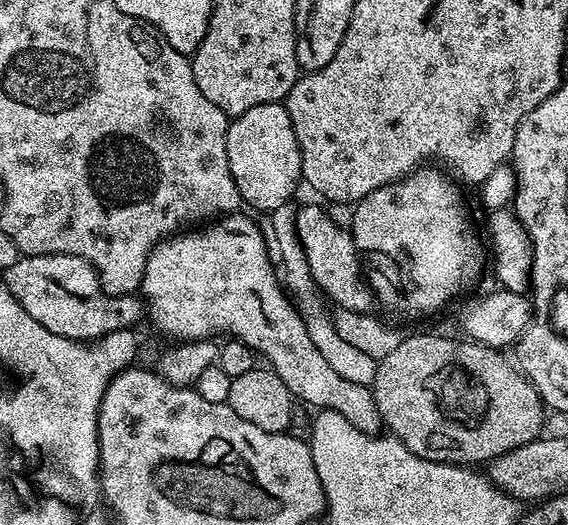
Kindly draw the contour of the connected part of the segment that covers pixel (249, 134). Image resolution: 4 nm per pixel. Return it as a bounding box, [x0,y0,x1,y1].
[227,103,303,211]

